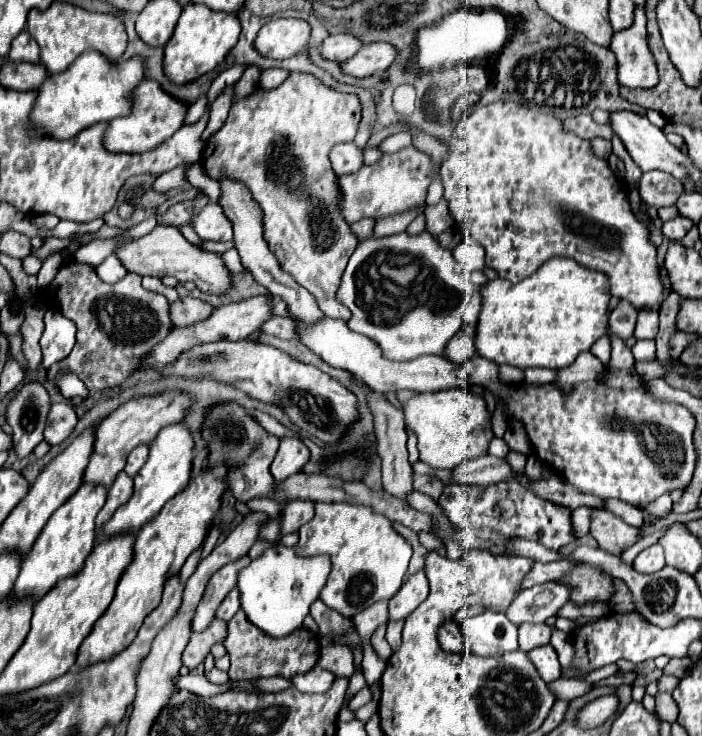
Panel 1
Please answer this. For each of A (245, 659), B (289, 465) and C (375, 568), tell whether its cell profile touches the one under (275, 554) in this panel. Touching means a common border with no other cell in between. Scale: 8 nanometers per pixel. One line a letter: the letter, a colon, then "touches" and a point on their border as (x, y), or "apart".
A: touches (262, 630)
B: apart
C: touches (315, 555)

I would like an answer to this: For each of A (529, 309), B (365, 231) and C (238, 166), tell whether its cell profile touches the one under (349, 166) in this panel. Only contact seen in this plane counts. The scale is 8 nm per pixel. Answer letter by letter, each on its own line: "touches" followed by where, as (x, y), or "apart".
A: apart
B: apart
C: touches (330, 156)

